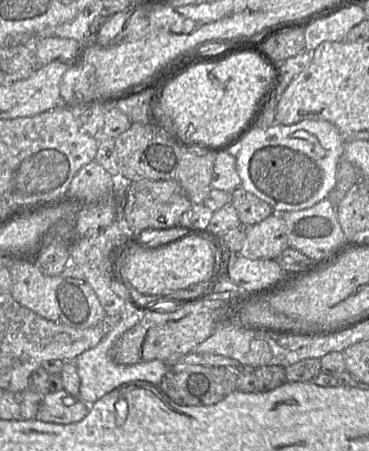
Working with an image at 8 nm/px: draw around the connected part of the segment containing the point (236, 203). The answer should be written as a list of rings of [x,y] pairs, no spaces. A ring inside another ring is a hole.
[[[242,186],[231,192],[230,203],[237,211],[242,224],[253,226],[274,213],[272,207]]]

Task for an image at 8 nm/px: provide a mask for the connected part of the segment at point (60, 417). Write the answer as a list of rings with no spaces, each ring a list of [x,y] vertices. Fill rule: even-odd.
[[[63,389],[43,396],[36,419],[43,422],[70,424],[81,421],[89,410],[89,404]]]

